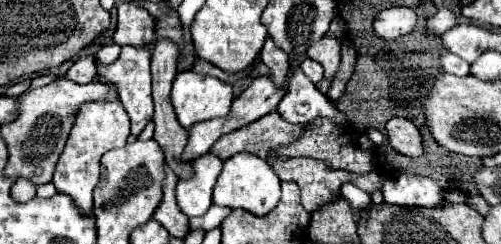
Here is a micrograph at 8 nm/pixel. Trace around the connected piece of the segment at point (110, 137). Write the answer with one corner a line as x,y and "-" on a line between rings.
117,92
109,94
109,98
99,102
85,102
79,106
75,124
67,138
65,150
57,162
53,184
59,192
69,194
83,214
91,214
93,208
93,188
99,182
101,174
101,156
113,148
121,148
129,138
129,116
117,96

